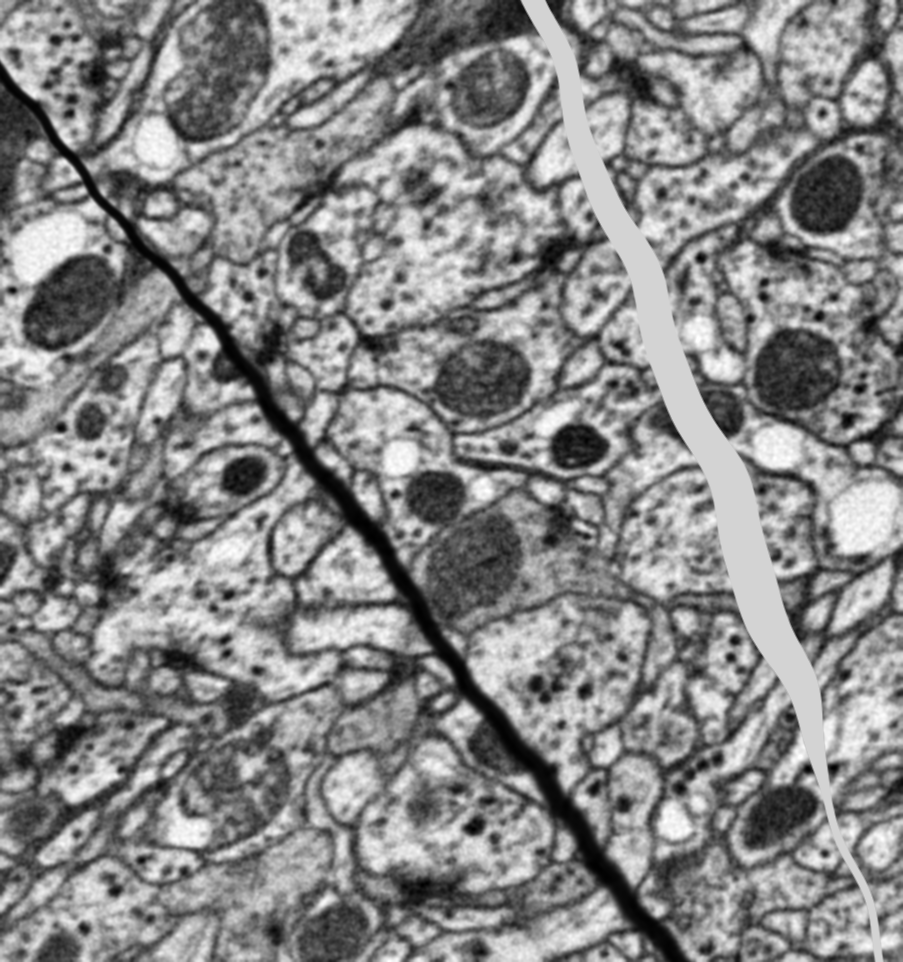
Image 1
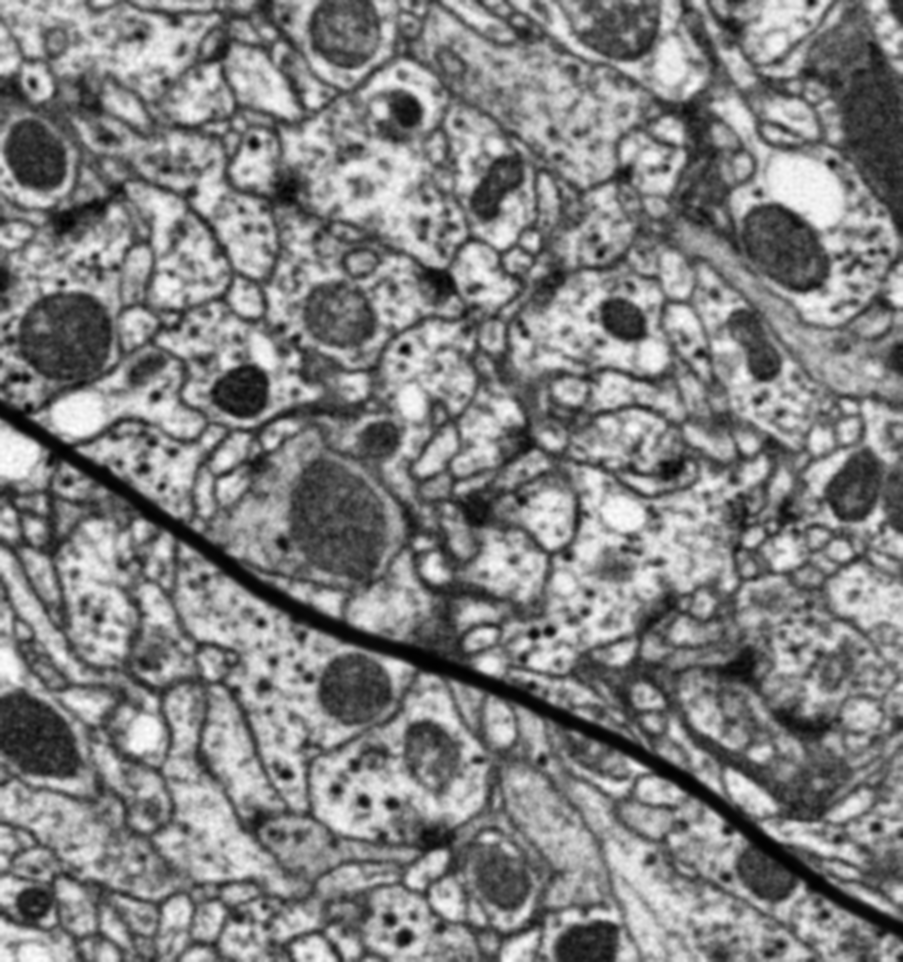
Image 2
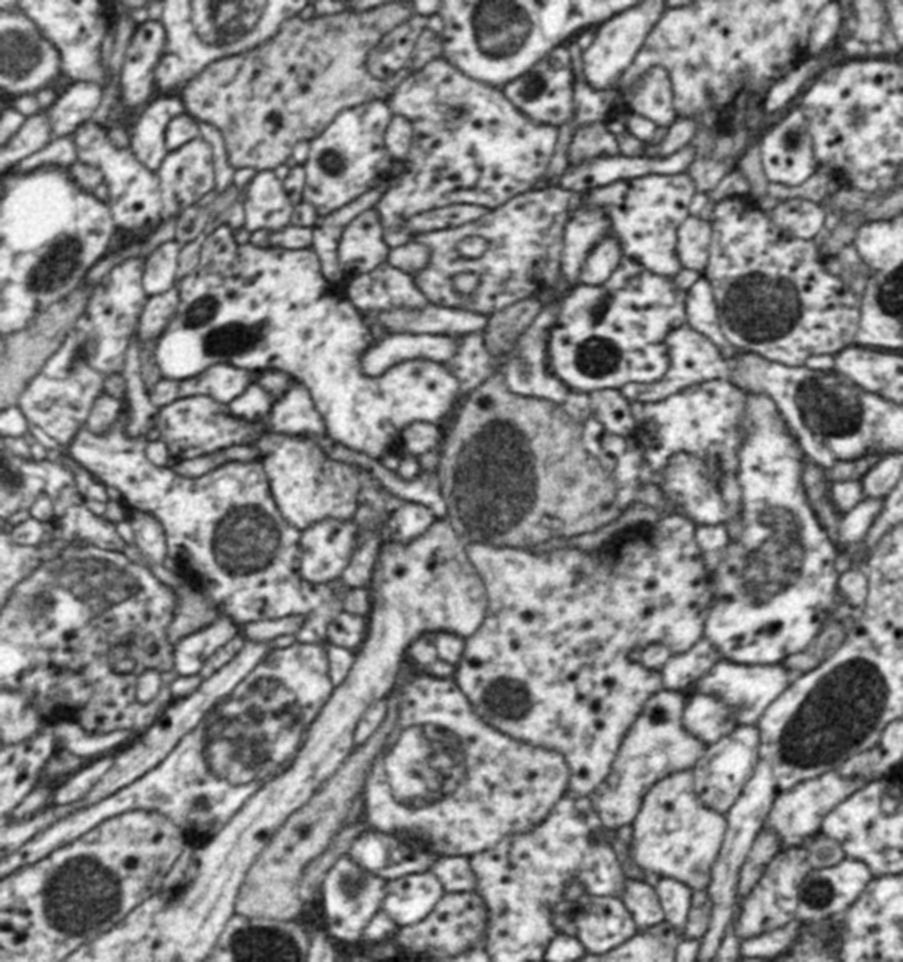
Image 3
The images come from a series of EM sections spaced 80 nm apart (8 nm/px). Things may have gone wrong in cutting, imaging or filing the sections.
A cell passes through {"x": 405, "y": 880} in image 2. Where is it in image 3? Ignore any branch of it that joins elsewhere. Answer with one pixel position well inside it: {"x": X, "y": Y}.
{"x": 455, "y": 873}

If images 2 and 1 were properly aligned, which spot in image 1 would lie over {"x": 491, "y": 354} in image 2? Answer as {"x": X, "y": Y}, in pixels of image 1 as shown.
{"x": 322, "y": 415}

